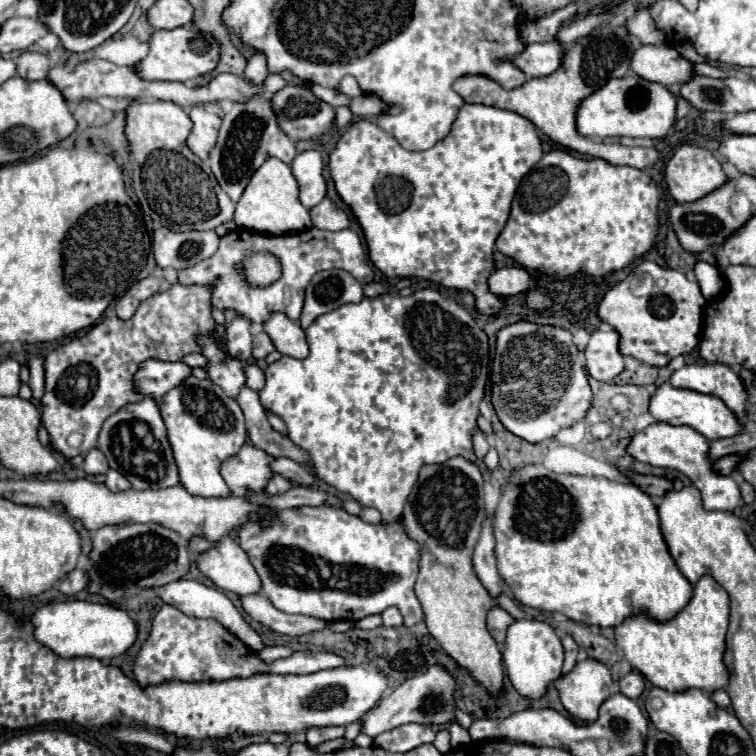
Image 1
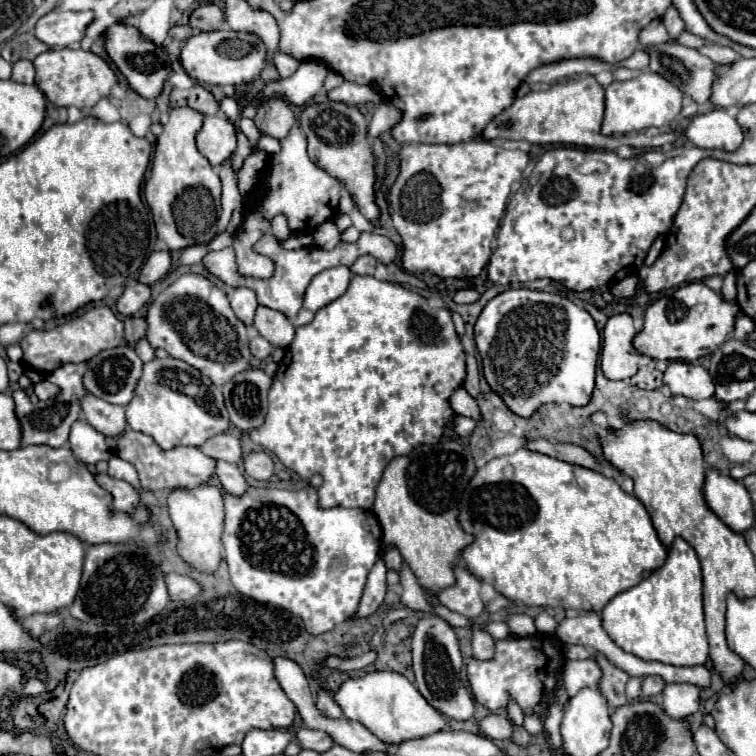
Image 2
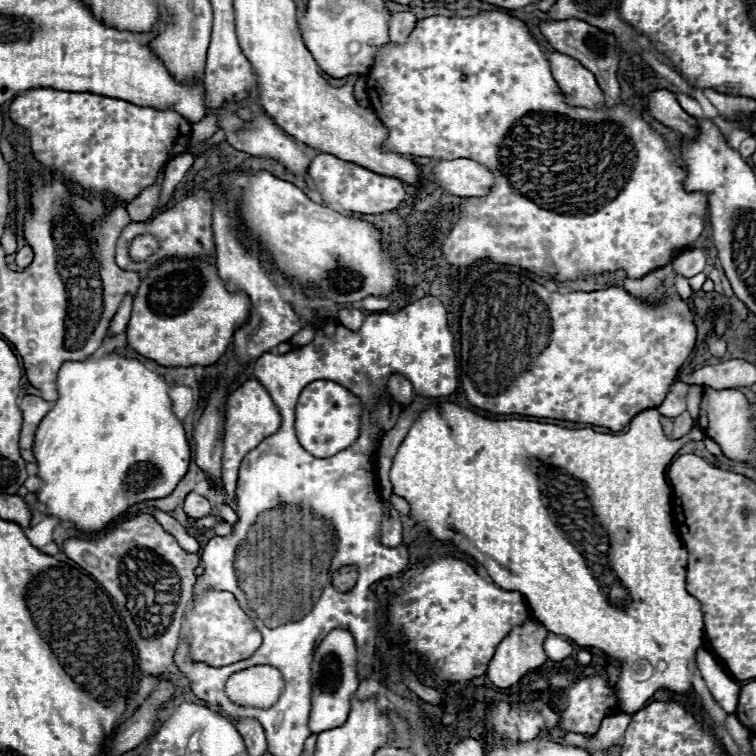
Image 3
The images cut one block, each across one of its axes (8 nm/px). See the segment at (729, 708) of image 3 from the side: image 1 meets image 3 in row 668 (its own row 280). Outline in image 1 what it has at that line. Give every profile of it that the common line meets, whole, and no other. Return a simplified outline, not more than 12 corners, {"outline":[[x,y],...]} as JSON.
{"outline":[[696,262],[700,290],[706,300],[724,290],[722,272],[708,262]]}

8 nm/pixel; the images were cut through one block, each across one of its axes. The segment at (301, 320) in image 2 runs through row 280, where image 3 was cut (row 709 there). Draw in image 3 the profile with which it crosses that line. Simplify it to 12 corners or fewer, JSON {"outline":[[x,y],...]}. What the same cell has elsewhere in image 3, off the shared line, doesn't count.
{"outline":[[334,628],[314,652],[310,732],[348,718],[358,690],[350,630]]}

